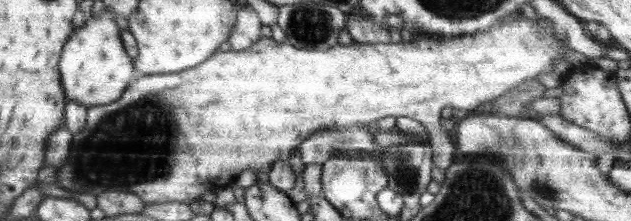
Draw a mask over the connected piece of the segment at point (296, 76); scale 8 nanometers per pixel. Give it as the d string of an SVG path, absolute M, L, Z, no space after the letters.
M511 16L498 22L488 30L474 33L472 35L462 35L460 37L445 38L438 41L436 38L428 40L402 41L399 44L360 44L353 43L348 46L337 45L329 50L318 51L311 49L300 50L294 48L288 42L277 42L273 38L262 37L254 45L244 51L221 52L218 50L213 56L206 59L204 63L194 66L181 72L172 72L167 74L158 74L158 76L136 77L128 88L122 92L122 96L111 104L91 107L87 110L86 126L80 134L74 134L72 144L70 144L70 154L66 162L60 167L56 167L58 178L54 182L64 189L78 193L99 194L108 191L122 191L136 194L142 199L144 204L164 203L164 202L183 202L191 203L193 200L200 199L204 189L212 190L221 185L231 185L233 180L244 171L253 171L256 173L266 172L272 168L274 162L286 160L291 153L299 146L301 141L308 138L316 131L326 129L345 129L354 126L369 126L375 121L385 117L408 117L422 123L429 134L429 145L433 152L433 166L441 169L447 169L455 162L455 153L457 153L457 144L454 144L452 133L442 129L442 111L445 108L452 107L466 111L472 111L481 104L488 103L498 99L500 95L516 88L518 84L526 80L537 80L540 73L556 72L552 69L551 61L554 59L566 60L571 63L572 68L582 68L588 66L590 60L578 52L568 49L561 42L556 41L553 36L552 26L544 20L538 18L530 20L522 16Z

